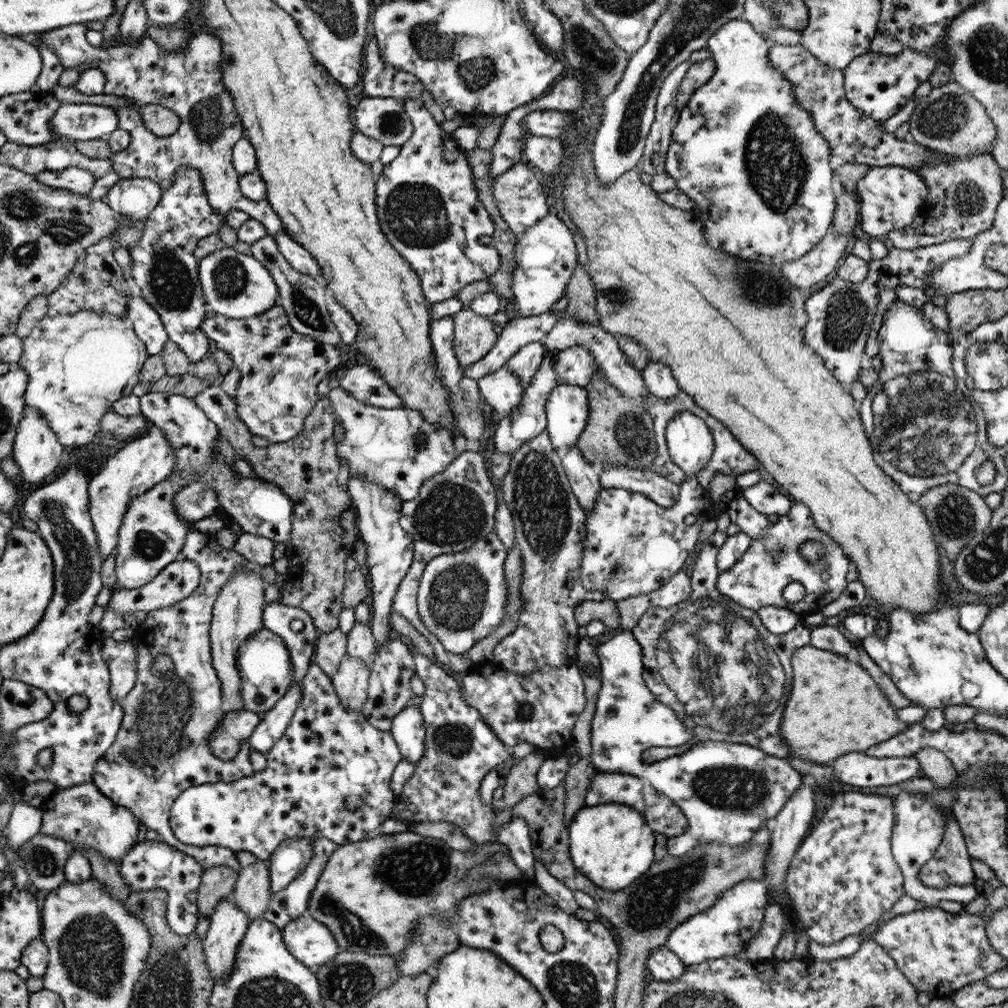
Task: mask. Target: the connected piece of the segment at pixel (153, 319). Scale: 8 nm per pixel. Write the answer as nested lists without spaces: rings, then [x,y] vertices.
[[[134,296],[130,300],[130,309],[125,317],[129,325],[135,329],[147,345],[147,353],[151,355],[160,355],[163,352],[164,345],[170,340],[166,327],[160,318],[158,311],[141,296]]]

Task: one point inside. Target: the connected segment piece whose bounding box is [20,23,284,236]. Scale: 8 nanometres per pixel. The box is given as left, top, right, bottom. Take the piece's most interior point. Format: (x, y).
(191, 82)

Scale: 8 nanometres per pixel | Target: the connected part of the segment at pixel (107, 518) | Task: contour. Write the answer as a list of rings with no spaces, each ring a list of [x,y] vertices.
[[[152,426],[124,449],[112,452],[105,465],[93,475],[90,485],[91,519],[98,535],[103,560],[111,557],[118,546],[119,530],[131,502],[166,480],[177,461],[175,451],[164,432],[160,427]]]

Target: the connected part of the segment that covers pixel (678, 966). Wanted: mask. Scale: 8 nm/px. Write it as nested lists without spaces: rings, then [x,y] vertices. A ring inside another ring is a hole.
[[[665,945],[650,951],[646,968],[650,971],[654,980],[662,982],[676,980],[686,971],[686,965],[682,963],[678,955]]]

